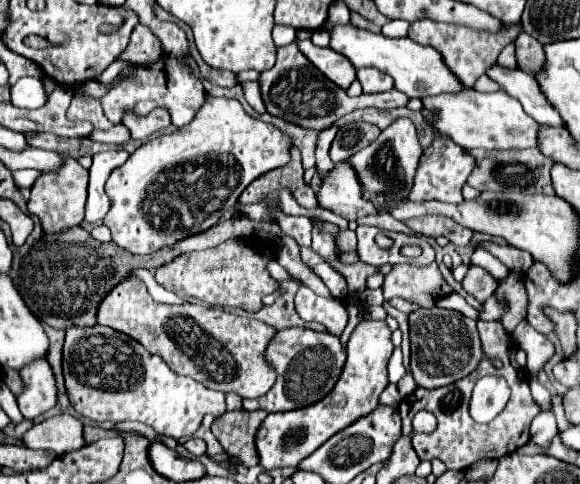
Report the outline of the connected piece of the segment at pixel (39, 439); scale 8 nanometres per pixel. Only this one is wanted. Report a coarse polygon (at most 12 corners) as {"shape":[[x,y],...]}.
{"shape":[[67,413],[33,425],[29,449],[59,457],[85,445],[83,423]]}

